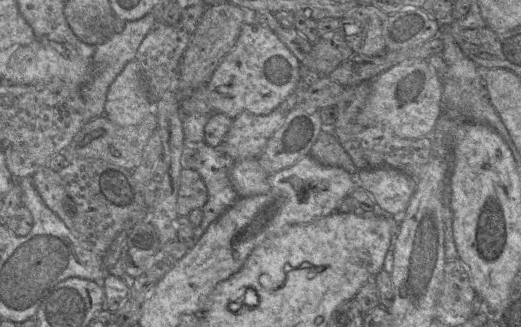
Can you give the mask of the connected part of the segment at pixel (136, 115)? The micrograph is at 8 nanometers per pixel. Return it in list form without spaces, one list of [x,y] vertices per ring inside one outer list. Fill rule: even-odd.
[[[134,59],[109,86],[103,115],[118,126],[134,126],[154,111],[154,104],[143,87],[140,65]]]

